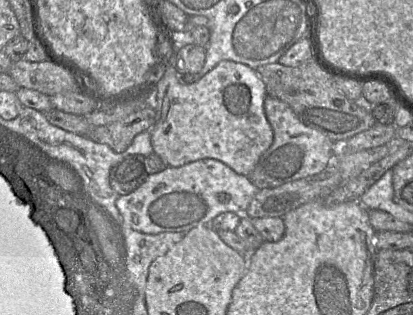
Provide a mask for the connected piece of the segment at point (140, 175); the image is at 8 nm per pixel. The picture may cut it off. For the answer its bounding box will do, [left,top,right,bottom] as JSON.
[109,155,149,196]

